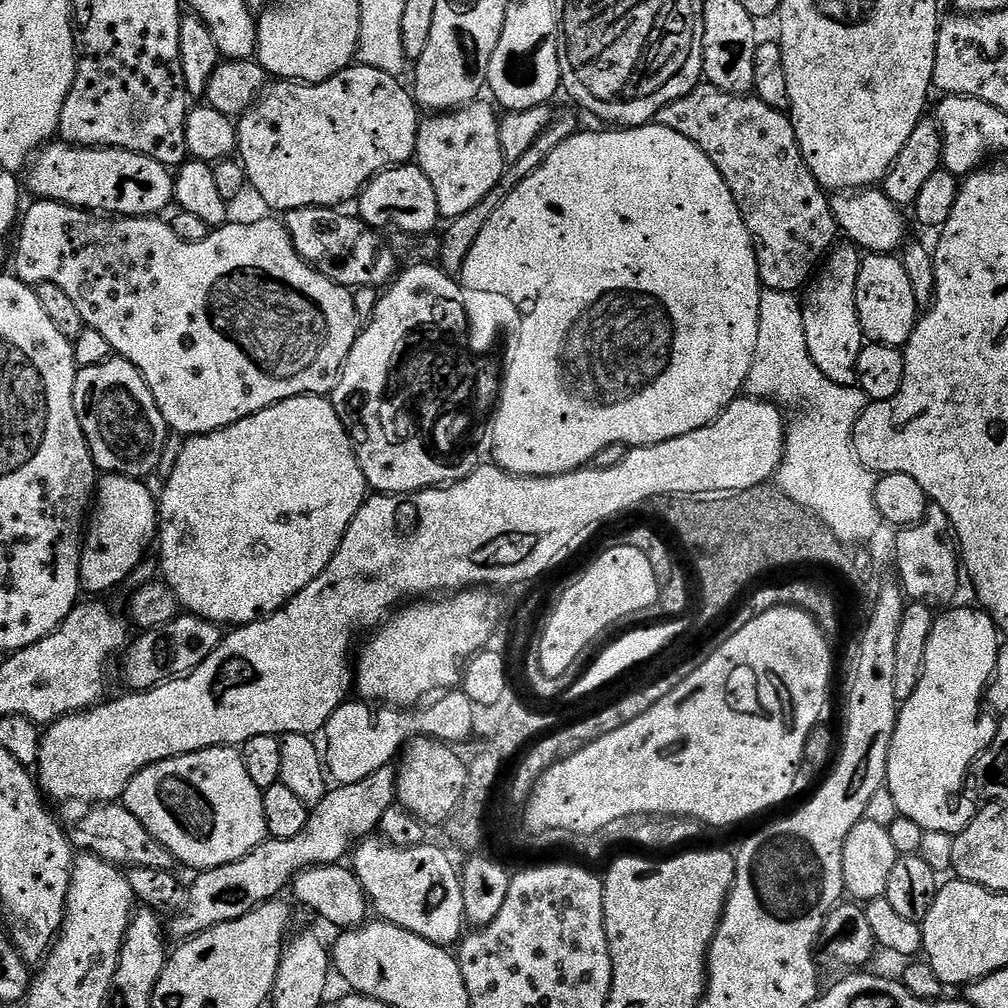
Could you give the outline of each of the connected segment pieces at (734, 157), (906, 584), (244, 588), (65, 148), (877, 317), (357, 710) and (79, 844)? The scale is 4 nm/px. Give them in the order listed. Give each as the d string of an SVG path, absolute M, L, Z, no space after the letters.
M702 82L690 94L664 107L656 115L655 123L682 134L682 138L690 138L690 142L694 142L694 146L698 146L702 154L718 166L718 174L726 178L726 186L730 186L730 194L734 194L734 202L738 202L742 222L746 222L746 230L750 230L752 235L761 285L799 293L837 243L838 229L829 193L821 188L814 174L810 174L800 153L791 119L784 112L766 106L766 102L757 100L755 95L735 96Z
M929 503L926 514L922 518L922 522L918 522L909 528L899 529L895 535L896 572L900 575L898 584L905 597L913 604L925 604L926 607L933 610L940 610L945 606L951 605L953 601L955 601L952 599L955 598L956 591L960 588L960 576L962 580L962 561L958 555L958 544L954 539L952 523L946 514L946 510L942 510L942 506Z
M295 396L271 404L266 410L242 418L242 422L234 422L234 426L185 439L182 454L178 454L178 466L174 466L174 474L170 474L166 482L166 494L162 494L158 501L159 575L160 572L164 575L161 576L163 583L174 592L185 613L221 626L239 626L261 620L288 605L297 594L306 590L306 586L310 586L310 582L314 582L314 578L318 578L318 574L322 574L322 570L326 570L326 566L330 566L330 558L334 558L340 548L354 514L358 514L369 492L362 466L352 448L352 440L344 429L344 423L338 418L331 399L323 396Z
M49 142L31 157L23 173L22 184L27 191L29 188L33 192L33 197L57 200L59 204L68 204L72 208L83 208L93 214L111 214L116 218L159 217L163 213L160 211L174 200L174 176L166 165L121 148L82 148L63 142Z
M896 254L865 255L860 262L856 292L857 316L864 336L873 344L903 349L918 319L914 286L910 286L903 259Z
M463 690L445 691L432 702L425 712L393 710L388 706L376 707L368 702L345 702L341 708L334 710L322 730L327 775L337 785L362 782L362 778L370 778L374 770L382 770L384 764L393 763L394 758L401 755L404 745L417 736L427 736L429 740L442 740L449 746L456 746L459 740L466 739L475 730L478 708Z
M123 803L92 806L85 812L88 813L70 828L70 839L77 853L97 856L121 870L145 868L173 871L174 861L170 850L166 850L166 846L162 846L162 842L158 842L158 838L154 838L154 834L150 834L150 830L146 830L146 826L142 826L142 822L138 822L138 818L134 818Z

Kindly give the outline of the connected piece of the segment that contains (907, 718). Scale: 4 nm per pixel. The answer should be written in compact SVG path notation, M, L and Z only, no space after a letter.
M957 606L949 607L936 616L934 626L930 630L930 642L926 642L926 662L922 670L922 678L918 682L918 690L914 690L911 698L903 701L903 703L899 705L896 729L892 735L890 750L888 751L888 779L886 781L886 791L894 798L896 810L899 815L910 818L910 822L918 822L918 826L922 826L924 832L937 832L938 834L946 834L953 838L962 830L966 830L966 826L970 826L970 822L976 817L978 811L977 805L972 805L970 797L960 795L964 792L964 779L966 779L967 776L969 779L970 769L975 765L976 759L988 749L996 737L996 729L998 727L997 717L992 714L983 716L983 714L980 713L980 704L982 708L986 700L988 683L992 681L992 675L996 669L998 654L1000 653L1002 643L1002 633L1000 629L996 627L995 622L992 620L992 615L989 614L988 611L979 606L973 606L973 608L956 607Z

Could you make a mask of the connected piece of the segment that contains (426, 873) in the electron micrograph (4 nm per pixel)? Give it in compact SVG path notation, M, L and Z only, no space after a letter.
M365 838L355 845L350 864L360 880L360 885L364 887L364 893L368 896L375 915L377 912L381 921L402 930L410 930L410 934L418 934L418 938L426 938L441 946L455 945L465 935L460 872L457 865L456 868L452 865L451 858L442 849L435 848L431 842L420 844L417 848L395 848L383 839Z

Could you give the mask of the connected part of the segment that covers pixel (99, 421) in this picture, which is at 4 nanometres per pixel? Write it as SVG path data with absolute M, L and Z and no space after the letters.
M110 358L98 366L79 369L74 382L74 410L78 414L78 422L86 434L86 442L101 473L133 476L135 480L143 480L155 472L170 429L162 418L162 410L158 410L158 402L154 402L154 394L150 394L150 386L146 386L142 374L129 360Z

